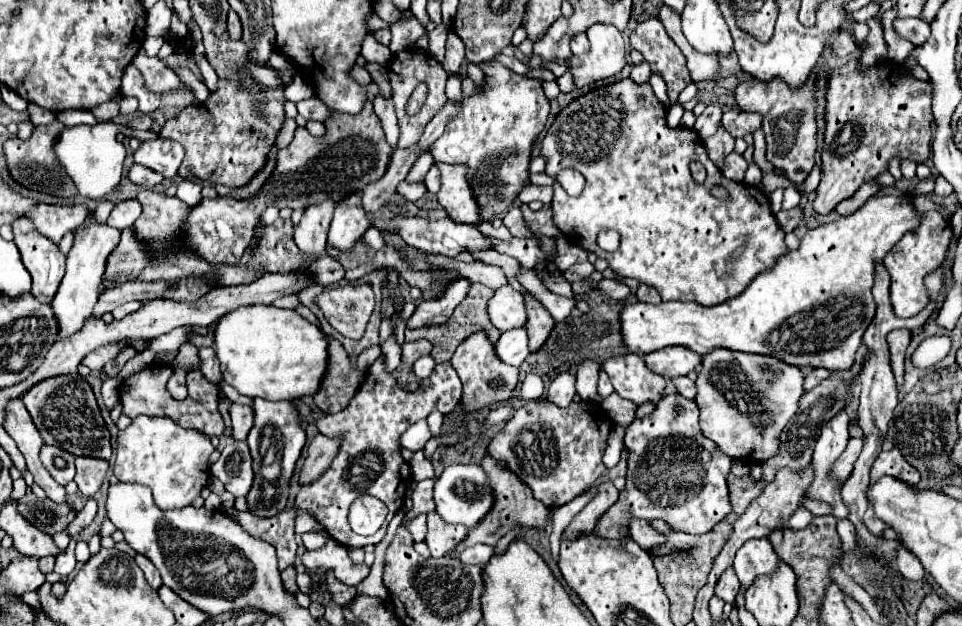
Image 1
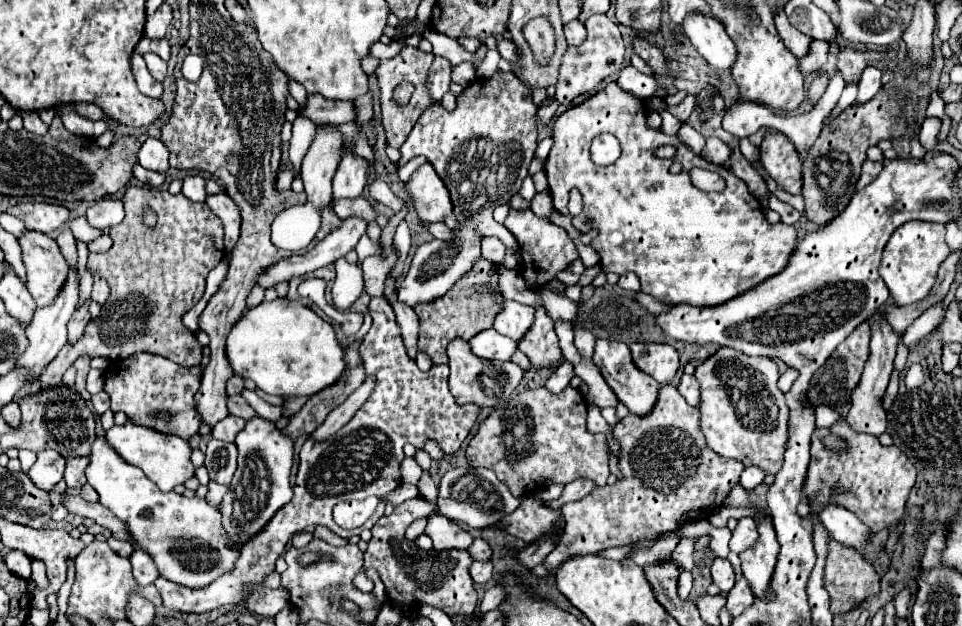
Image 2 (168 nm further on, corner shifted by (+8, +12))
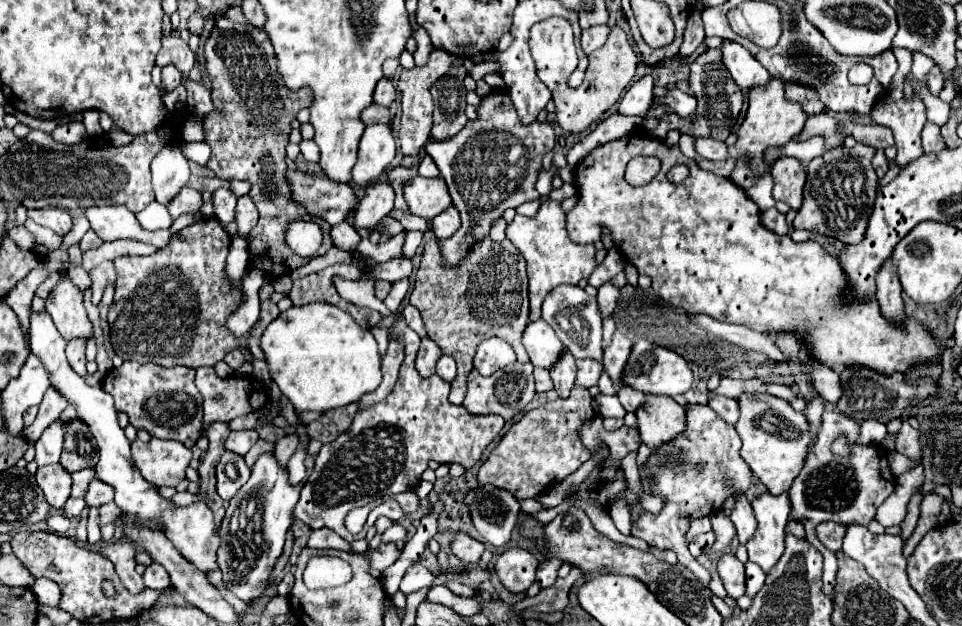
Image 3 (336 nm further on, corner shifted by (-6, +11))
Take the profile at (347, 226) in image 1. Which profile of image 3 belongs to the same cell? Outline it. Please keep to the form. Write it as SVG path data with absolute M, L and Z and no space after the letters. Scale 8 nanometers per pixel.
M368 125L358 149L358 163L352 169L356 185L372 185L388 171L388 165L394 161L396 145L392 129L388 125Z

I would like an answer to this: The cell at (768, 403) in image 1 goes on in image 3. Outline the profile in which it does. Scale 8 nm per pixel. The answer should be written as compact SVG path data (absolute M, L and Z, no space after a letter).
M742 393L736 401L740 405L740 419L734 427L742 441L740 457L766 485L768 493L786 493L792 481L798 477L800 469L804 467L804 457L810 443L806 417L794 411L788 401L778 399L770 393Z

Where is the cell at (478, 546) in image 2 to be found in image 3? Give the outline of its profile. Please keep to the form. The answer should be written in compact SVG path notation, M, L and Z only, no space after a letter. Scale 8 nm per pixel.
M512 547L504 551L496 561L496 573L502 585L512 593L526 591L536 581L536 569L540 561L530 551Z

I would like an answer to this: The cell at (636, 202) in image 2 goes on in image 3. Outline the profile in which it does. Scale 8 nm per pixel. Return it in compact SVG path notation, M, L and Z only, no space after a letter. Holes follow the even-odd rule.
M632 131L626 137L592 149L576 165L574 175L578 203L566 215L566 227L572 241L596 243L598 239L602 239L600 225L606 225L610 229L612 243L624 253L630 263L634 263L640 275L648 275L652 279L654 293L660 295L664 301L682 307L686 313L704 313L718 321L740 323L760 333L800 333L808 341L812 355L820 363L836 371L842 371L846 365L864 365L884 375L890 375L894 371L904 373L912 363L920 359L932 361L942 353L940 343L922 323L908 319L906 329L898 329L880 315L880 307L876 301L866 303L840 295L844 293L846 277L836 257L828 255L816 241L794 243L790 235L776 235L774 231L766 229L760 221L758 205L746 195L742 187L738 187L728 177L716 177L714 173L702 171L696 161L688 159L680 151L678 145L668 145L664 141L656 141L654 137ZM636 155L654 155L662 161L662 169L658 171L658 175L644 187L632 187L624 179L626 165ZM680 163L690 167L690 175L686 181L676 185L666 179L666 173Z

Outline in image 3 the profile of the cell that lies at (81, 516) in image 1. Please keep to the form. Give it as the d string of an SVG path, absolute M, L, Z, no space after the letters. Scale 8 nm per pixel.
M94 479L92 485L88 487L88 493L86 493L84 499L86 499L86 503L88 503L90 507L100 507L100 505L110 503L112 497L114 497L112 489L110 489L106 483L102 483L100 479Z

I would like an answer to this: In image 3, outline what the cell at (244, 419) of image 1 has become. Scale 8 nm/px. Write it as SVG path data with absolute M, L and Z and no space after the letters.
M244 429L244 431L230 431L226 439L226 449L234 451L238 455L246 455L248 449L258 441L258 433L254 429Z

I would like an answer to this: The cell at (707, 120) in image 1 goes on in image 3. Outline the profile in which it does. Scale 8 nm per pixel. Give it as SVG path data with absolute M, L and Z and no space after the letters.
M672 89L666 97L654 97L654 101L670 105L672 111L676 115L680 115L680 117L688 117L688 115L692 115L696 111L696 97L686 95L682 91L678 91L678 89Z

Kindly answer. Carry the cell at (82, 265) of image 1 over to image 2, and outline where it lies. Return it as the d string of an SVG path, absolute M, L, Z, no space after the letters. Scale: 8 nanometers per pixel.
M70 270L64 288L58 294L58 300L54 300L52 306L38 308L36 314L34 314L34 324L30 324L30 328L26 330L28 348L22 352L22 356L18 356L16 368L24 368L30 374L28 374L28 384L18 390L18 394L14 396L14 402L20 402L22 398L26 398L26 396L32 394L32 384L40 378L40 374L46 370L46 366L56 358L56 354L60 352L60 348L66 344L66 324L68 324L68 320L74 314L76 302L78 302L78 282L76 282L76 274Z

